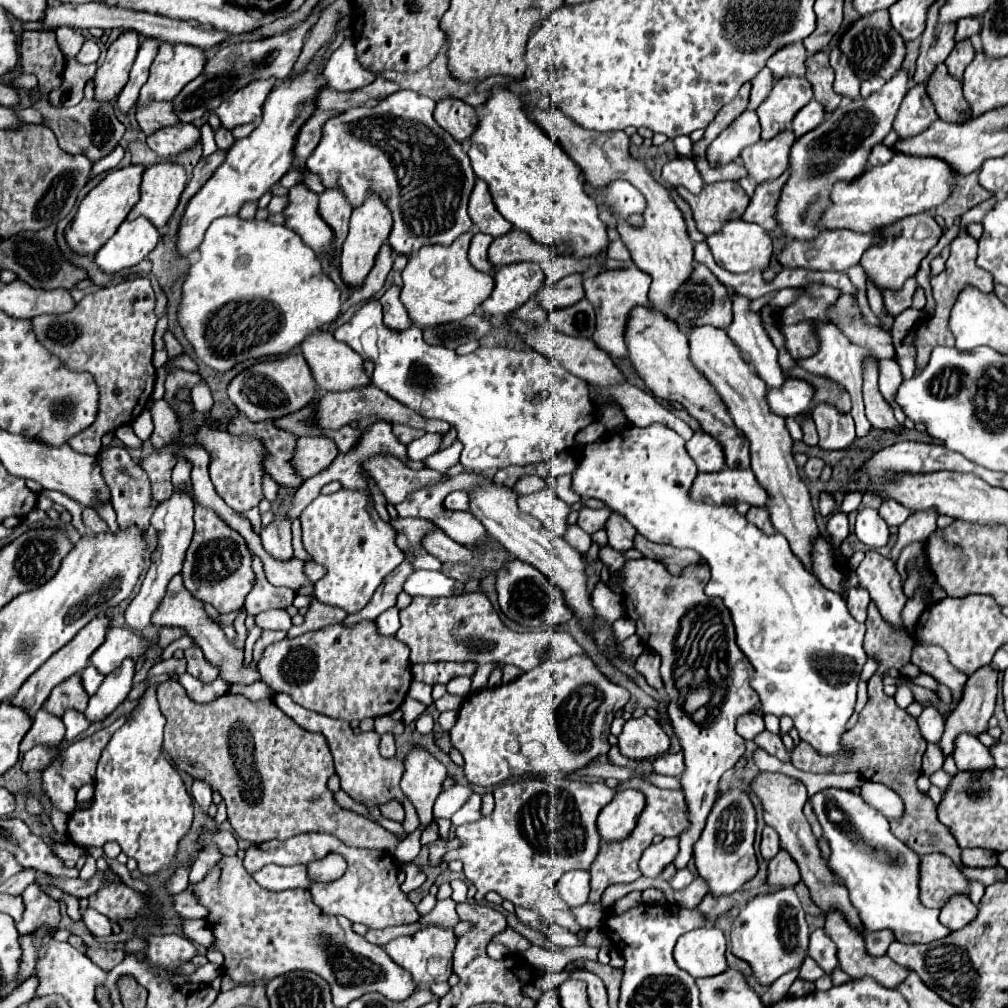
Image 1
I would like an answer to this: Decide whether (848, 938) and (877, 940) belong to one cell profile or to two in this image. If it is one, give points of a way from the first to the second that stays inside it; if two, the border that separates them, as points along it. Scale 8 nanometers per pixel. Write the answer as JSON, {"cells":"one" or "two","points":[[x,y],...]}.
{"cells":"two","points":[[864,934],[864,946],[866,948],[866,953],[868,955],[871,955],[872,957],[881,957],[882,955],[886,955]]}

